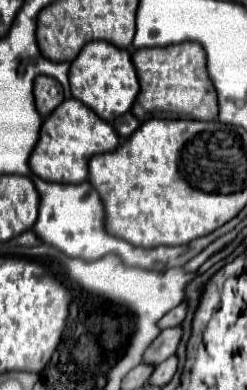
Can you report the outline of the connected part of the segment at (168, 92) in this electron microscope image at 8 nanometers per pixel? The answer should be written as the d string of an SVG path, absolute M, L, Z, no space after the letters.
M182 42L164 48L134 50L134 66L140 78L140 94L132 106L132 114L146 122L156 112L162 118L216 120L218 96L206 70L206 52L198 42Z

